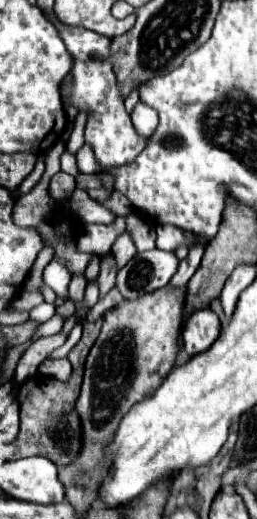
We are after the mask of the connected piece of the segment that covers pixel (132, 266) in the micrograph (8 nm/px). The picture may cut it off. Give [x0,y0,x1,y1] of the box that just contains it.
[116,249,178,299]

